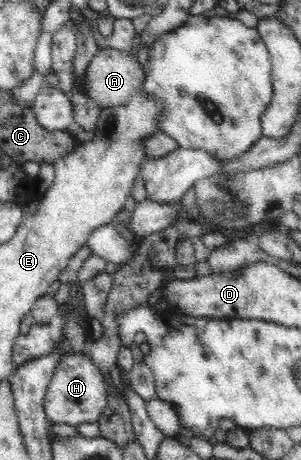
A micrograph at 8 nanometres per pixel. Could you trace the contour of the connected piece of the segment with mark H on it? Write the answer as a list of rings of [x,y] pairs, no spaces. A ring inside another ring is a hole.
[[[88,349],[86,352],[82,352],[82,354],[72,354],[71,351],[64,353],[62,358],[57,362],[44,398],[44,410],[48,420],[52,424],[66,424],[73,427],[80,426],[80,424],[86,424],[86,422],[97,423],[106,403],[107,390],[105,381],[103,380],[99,368],[96,368],[93,360],[90,360]]]

